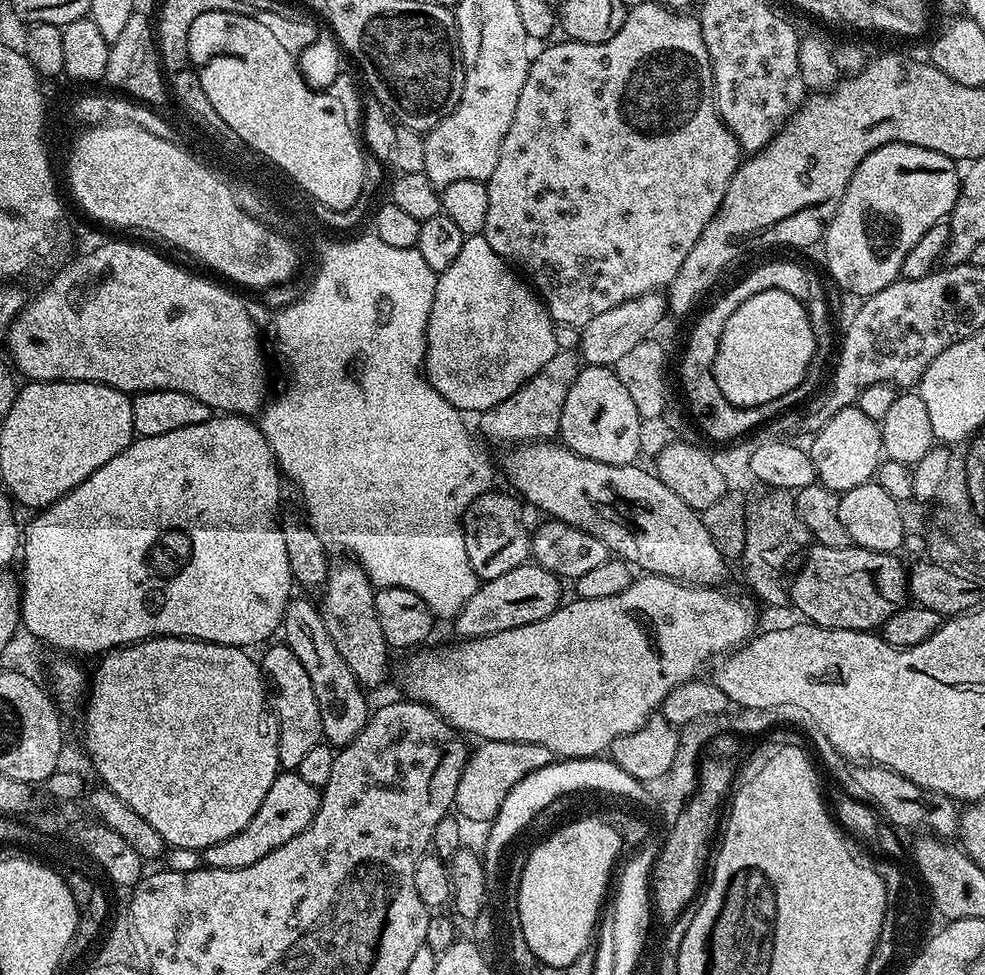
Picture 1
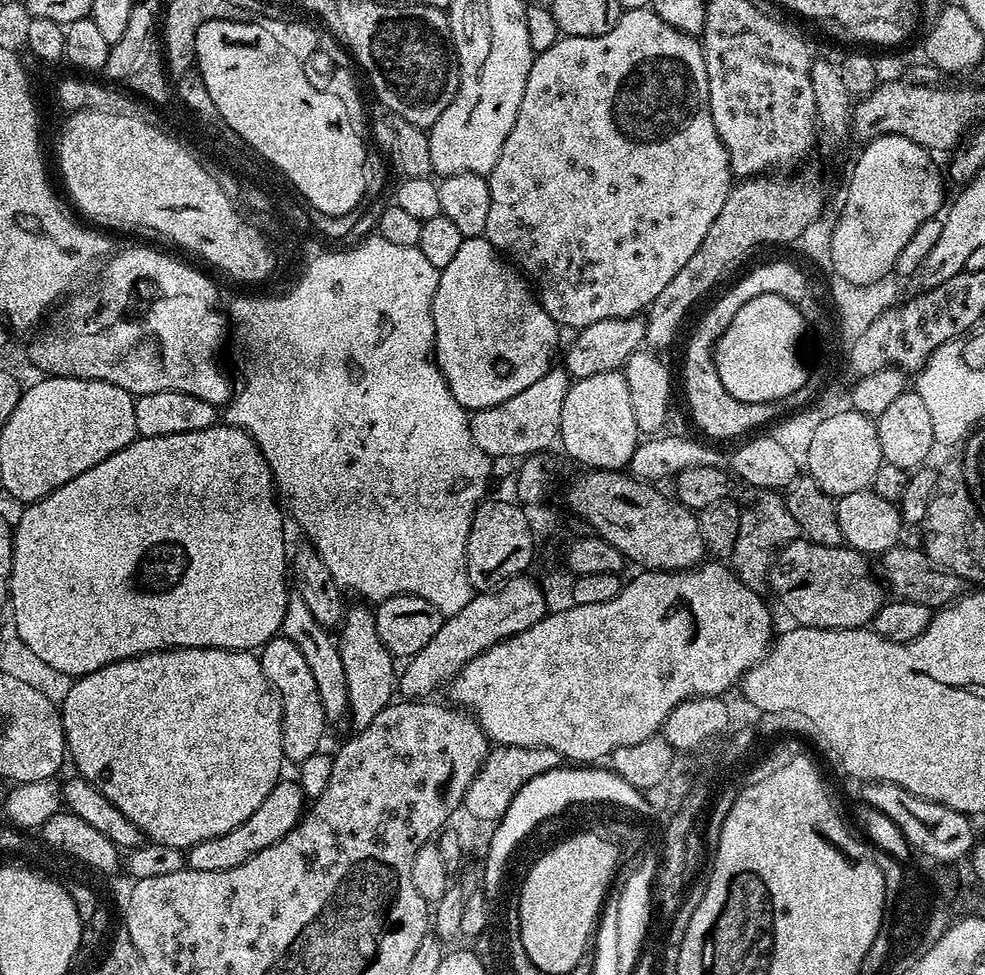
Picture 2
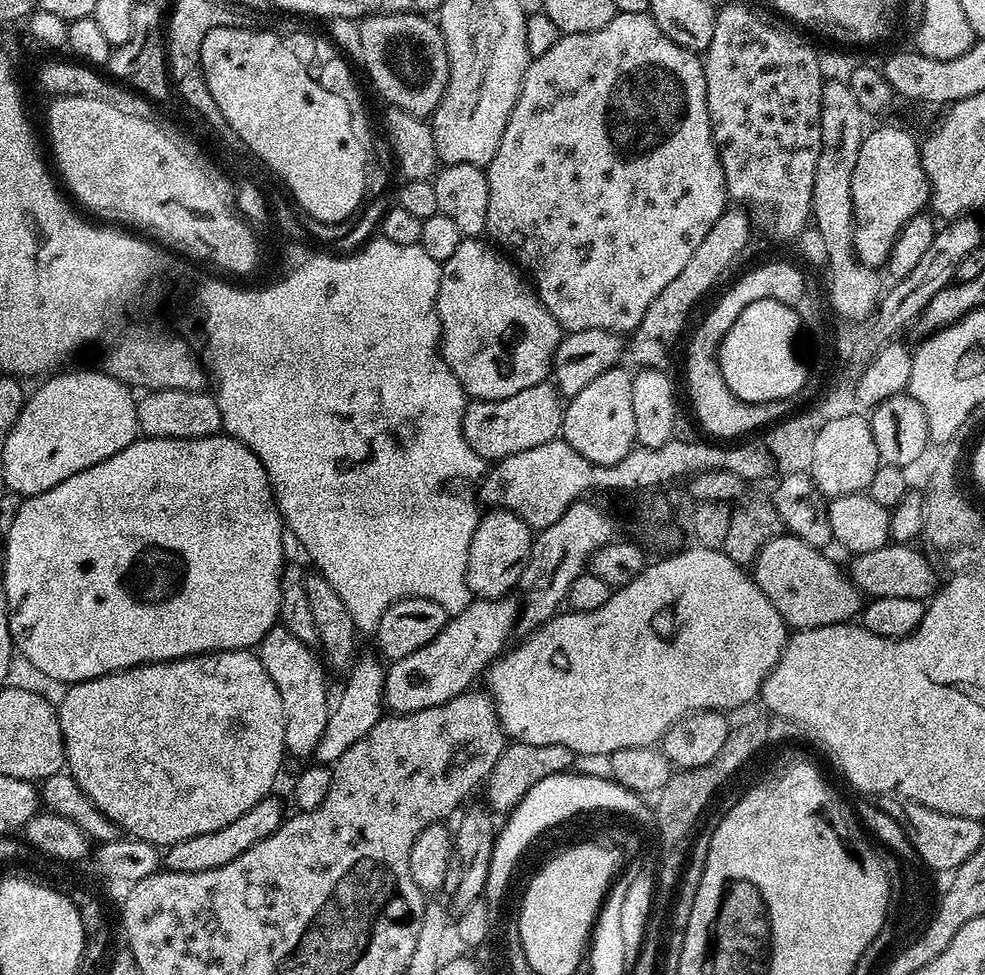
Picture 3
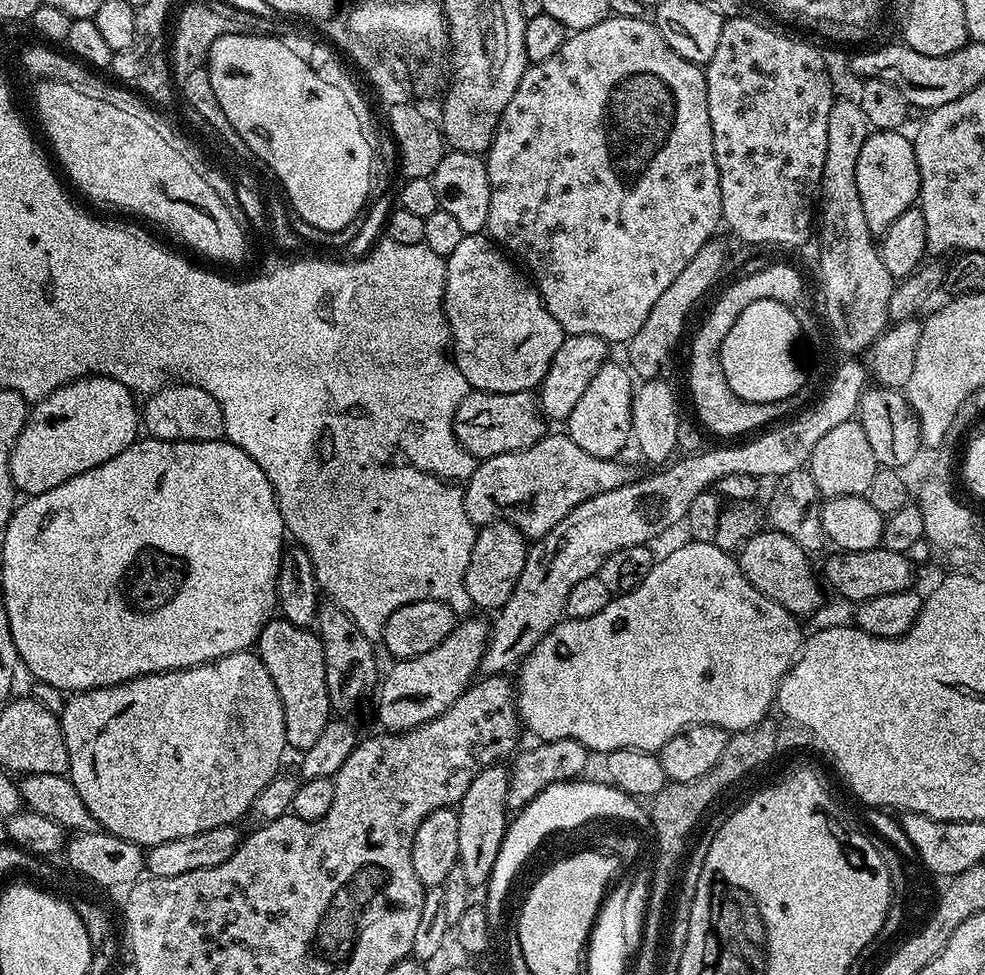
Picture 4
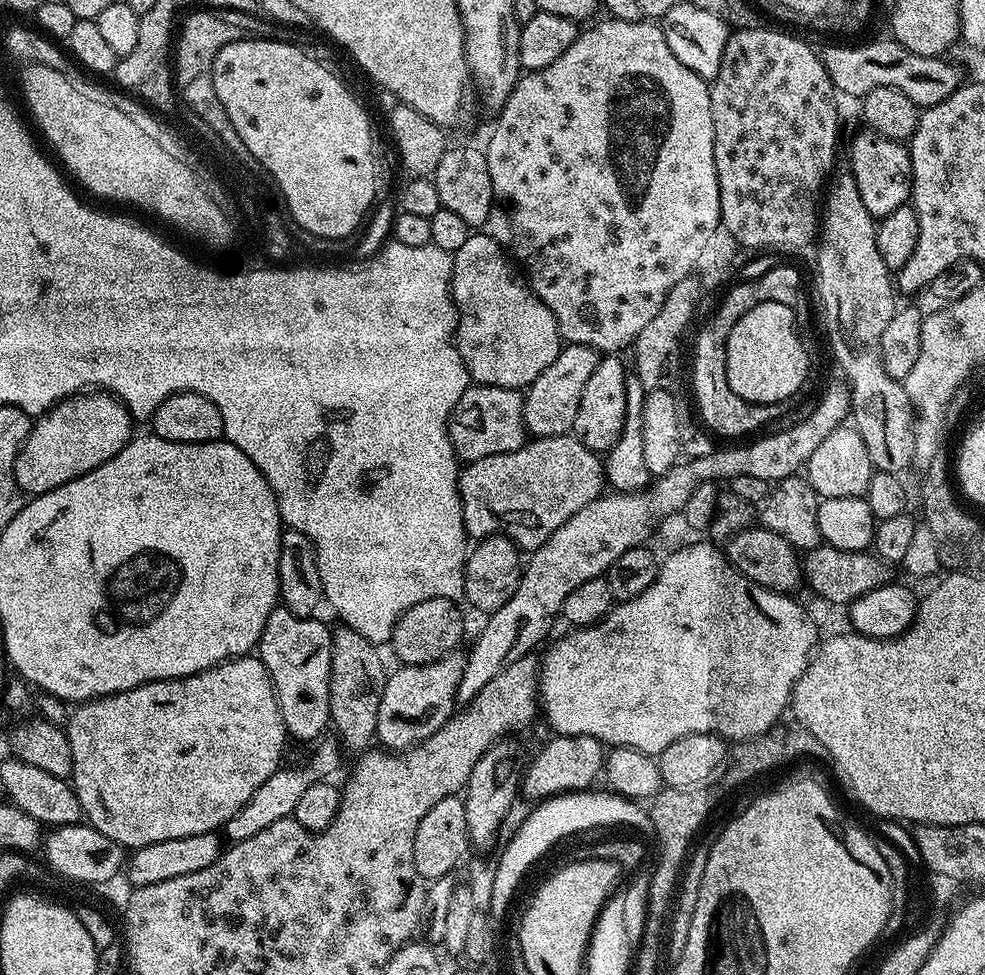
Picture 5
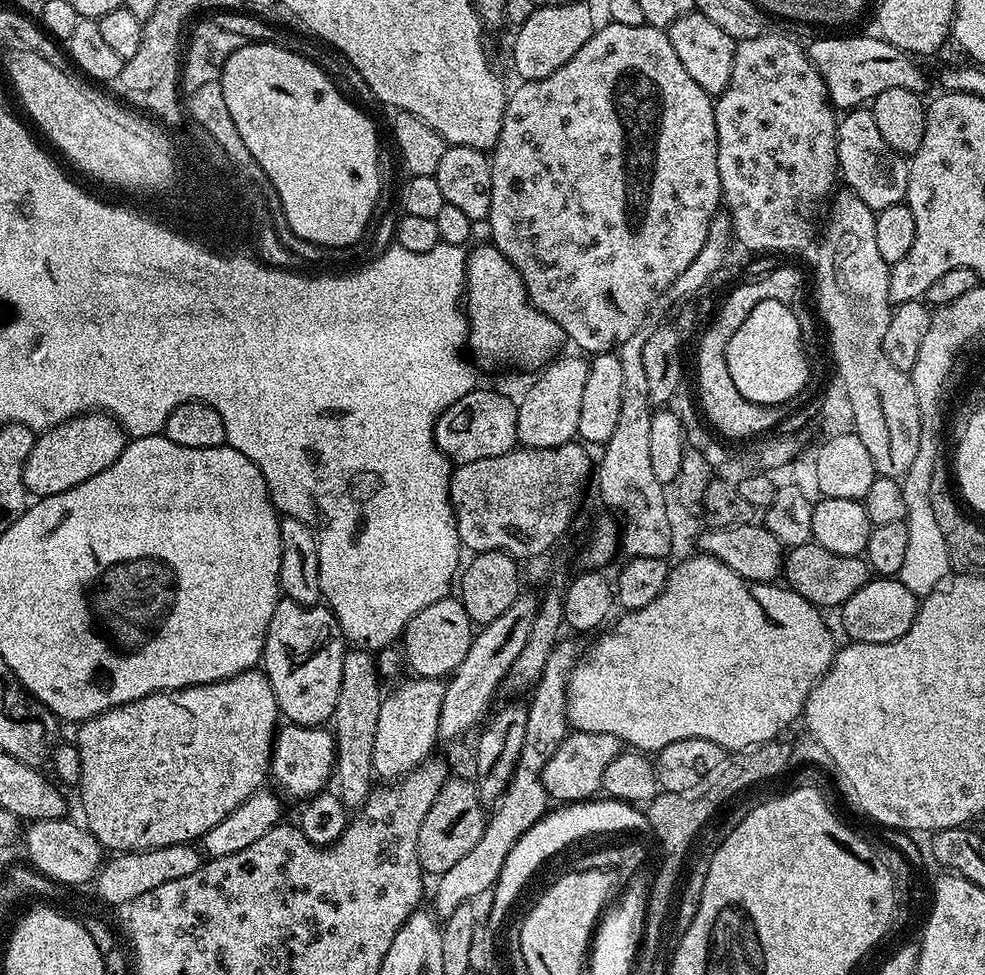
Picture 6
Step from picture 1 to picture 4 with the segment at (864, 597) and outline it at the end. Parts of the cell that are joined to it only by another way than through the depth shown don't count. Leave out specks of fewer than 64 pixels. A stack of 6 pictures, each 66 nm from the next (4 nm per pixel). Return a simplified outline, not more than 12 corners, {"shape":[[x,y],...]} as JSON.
{"shape":[[761,530],[738,550],[757,592],[793,616],[820,608],[821,581],[794,538]]}

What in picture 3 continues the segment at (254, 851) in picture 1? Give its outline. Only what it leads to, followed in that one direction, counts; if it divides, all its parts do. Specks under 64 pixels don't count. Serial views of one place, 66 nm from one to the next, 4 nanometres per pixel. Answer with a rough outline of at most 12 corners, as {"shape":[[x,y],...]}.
{"shape":[[275,795],[242,818],[166,848],[170,872],[226,866],[278,830]]}

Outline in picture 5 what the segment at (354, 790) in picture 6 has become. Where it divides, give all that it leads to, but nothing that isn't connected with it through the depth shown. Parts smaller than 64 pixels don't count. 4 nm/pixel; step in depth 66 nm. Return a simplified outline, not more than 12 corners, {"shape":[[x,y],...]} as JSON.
{"shape":[[333,629],[331,727],[373,747],[387,669],[377,645]]}

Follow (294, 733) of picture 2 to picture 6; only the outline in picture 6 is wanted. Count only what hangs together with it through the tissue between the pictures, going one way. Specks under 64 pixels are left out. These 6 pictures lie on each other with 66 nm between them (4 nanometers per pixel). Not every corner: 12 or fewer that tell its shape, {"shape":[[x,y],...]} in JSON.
{"shape":[[276,603],[262,671],[287,723],[331,721],[346,641],[331,608]]}

